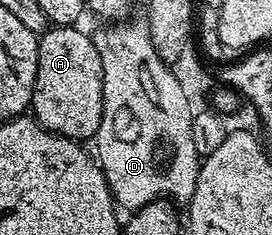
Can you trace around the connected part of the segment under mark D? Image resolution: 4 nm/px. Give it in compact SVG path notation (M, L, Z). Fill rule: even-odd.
M147 19L128 20L125 24L116 23L120 22L100 26L104 28L94 32L96 49L102 58L104 71L104 109L102 122L94 137L94 152L98 157L100 169L108 179L112 199L121 209L137 210L148 203L165 198L172 202L187 202L194 194L202 163L201 156L194 150L194 138L190 138L194 108L188 104L173 69L154 50Z

